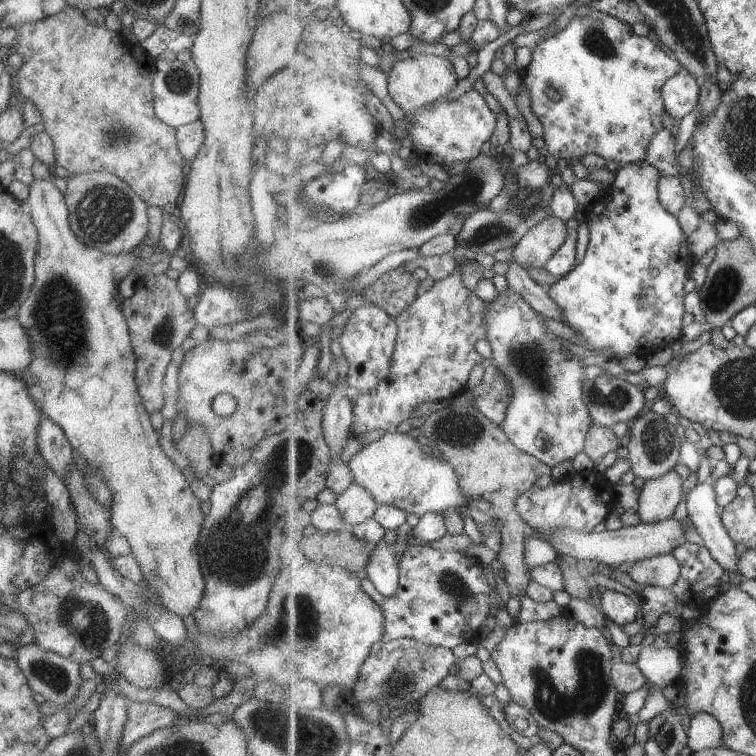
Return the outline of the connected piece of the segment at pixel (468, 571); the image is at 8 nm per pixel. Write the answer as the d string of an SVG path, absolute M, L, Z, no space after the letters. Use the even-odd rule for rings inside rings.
M429 544L409 546L402 555L401 581L398 592L394 596L381 593L376 583L370 576L368 577L364 580L364 590L384 607L384 616L386 616L387 633L382 644L396 639L410 638L434 646L456 648L461 642L478 640L478 634L492 610L492 596L490 596L492 584L484 572L484 565L474 562L474 558L470 558L466 552L438 549Z

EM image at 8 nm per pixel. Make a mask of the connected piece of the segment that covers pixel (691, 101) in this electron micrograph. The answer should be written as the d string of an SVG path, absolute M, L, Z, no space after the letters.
M678 73L664 86L663 93L667 112L678 120L684 120L690 112L694 112L701 101L701 84L692 73Z

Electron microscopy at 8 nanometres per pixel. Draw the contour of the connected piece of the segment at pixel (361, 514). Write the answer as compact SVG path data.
M358 482L338 497L336 502L351 528L374 517L380 508L374 493Z

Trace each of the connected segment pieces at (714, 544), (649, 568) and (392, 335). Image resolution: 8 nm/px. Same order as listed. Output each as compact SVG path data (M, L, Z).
M703 478L687 494L688 518L692 519L706 546L726 572L740 572L740 554L736 541L723 521L723 511L718 504L718 492L714 482Z
M660 555L633 563L629 571L635 582L645 586L671 587L683 573L683 564L673 555Z
M366 305L353 313L345 325L340 342L349 362L348 378L354 393L377 391L380 384L389 379L398 339L397 319L381 306Z

